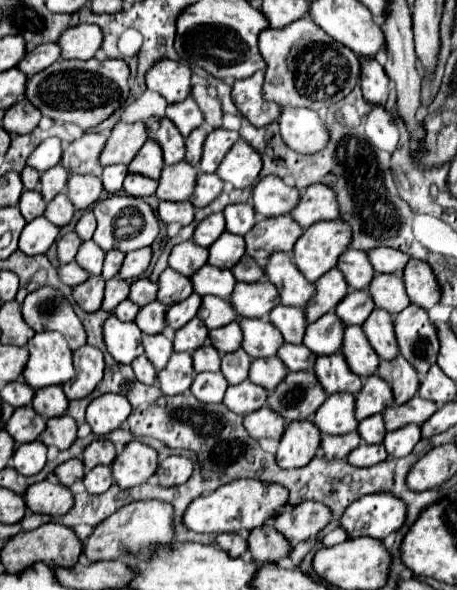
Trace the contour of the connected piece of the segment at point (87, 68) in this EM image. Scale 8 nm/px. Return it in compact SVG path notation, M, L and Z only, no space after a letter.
M58 60L28 80L26 98L42 116L56 120L58 124L70 122L82 130L90 130L124 106L130 94L128 78L130 68L124 60Z

